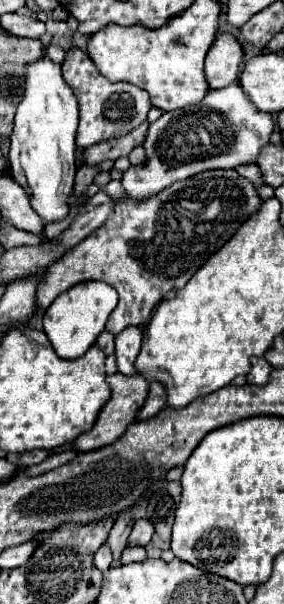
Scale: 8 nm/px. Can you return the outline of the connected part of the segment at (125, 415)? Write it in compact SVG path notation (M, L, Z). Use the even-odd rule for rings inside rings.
M115 372L113 376L107 376L107 384L111 388L111 400L99 412L99 418L97 418L93 430L81 434L75 440L75 446L81 452L97 450L97 448L103 448L103 446L115 442L127 430L127 426L135 422L135 416L137 416L139 408L143 408L143 400L147 398L147 392L149 392L149 384L147 384L147 380L143 380L143 376L123 376L121 372Z

